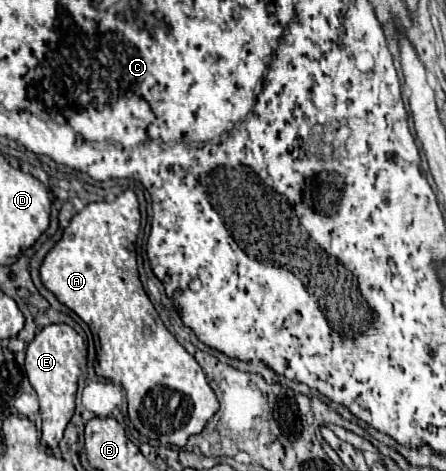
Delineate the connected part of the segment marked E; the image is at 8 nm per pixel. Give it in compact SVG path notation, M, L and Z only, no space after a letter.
M48 325L34 337L34 341L27 346L25 352L24 370L40 399L40 442L48 445L50 449L58 449L62 433L74 415L80 365L86 357L85 340L70 325Z

